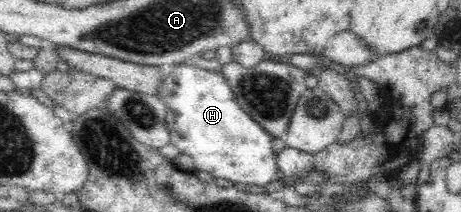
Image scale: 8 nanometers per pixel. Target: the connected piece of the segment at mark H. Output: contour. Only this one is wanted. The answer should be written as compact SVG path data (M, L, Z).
M181 63L164 70L162 82L156 88L156 97L164 103L166 110L176 115L176 123L170 132L170 142L180 154L192 157L195 169L213 174L226 184L242 183L265 186L277 173L277 158L272 151L272 137L255 122L236 101L228 79L218 71L209 71Z

